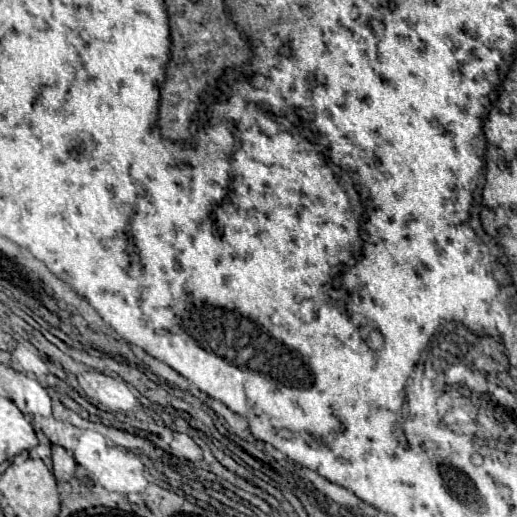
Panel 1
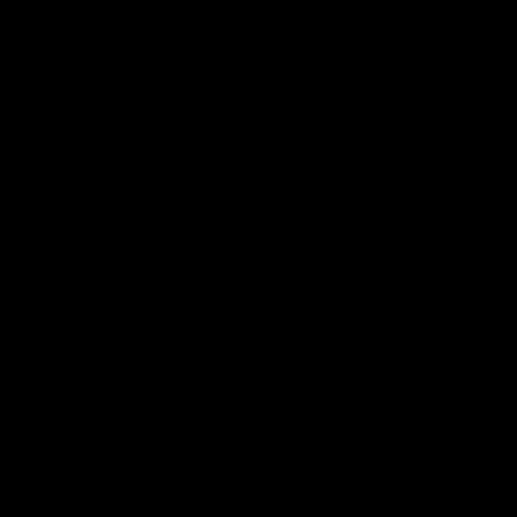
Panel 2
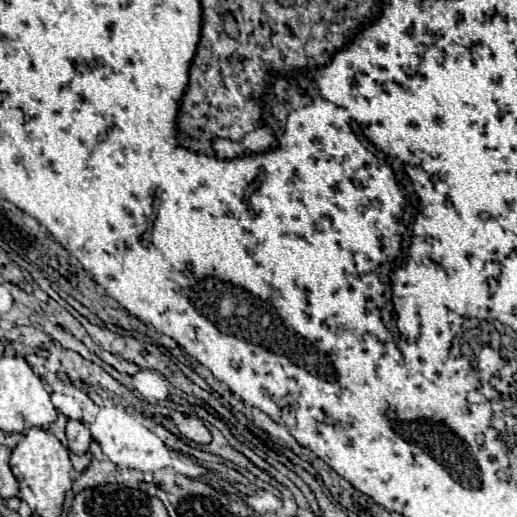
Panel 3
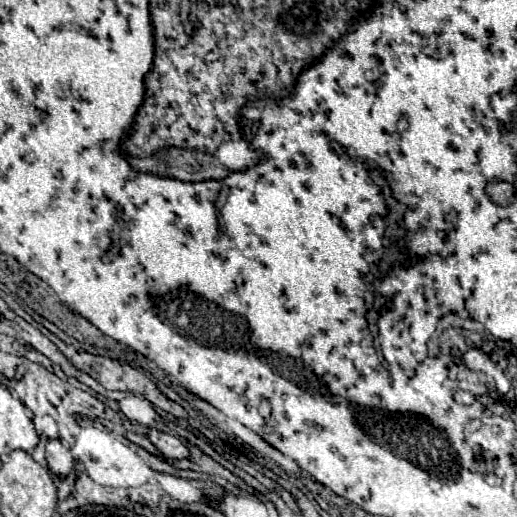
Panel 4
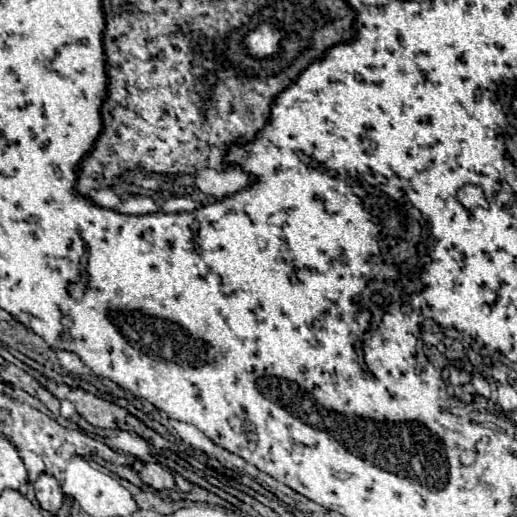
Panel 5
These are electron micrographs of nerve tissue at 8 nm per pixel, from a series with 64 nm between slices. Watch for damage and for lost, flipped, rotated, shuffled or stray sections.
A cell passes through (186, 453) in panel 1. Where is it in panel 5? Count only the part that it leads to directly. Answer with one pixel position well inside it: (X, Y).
(155, 476)

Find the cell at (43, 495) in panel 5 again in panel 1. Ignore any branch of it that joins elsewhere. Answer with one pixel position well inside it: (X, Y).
(65, 467)

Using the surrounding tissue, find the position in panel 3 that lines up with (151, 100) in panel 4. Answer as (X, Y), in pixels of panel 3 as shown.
(188, 83)

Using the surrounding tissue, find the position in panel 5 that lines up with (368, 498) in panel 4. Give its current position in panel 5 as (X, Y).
(361, 514)

